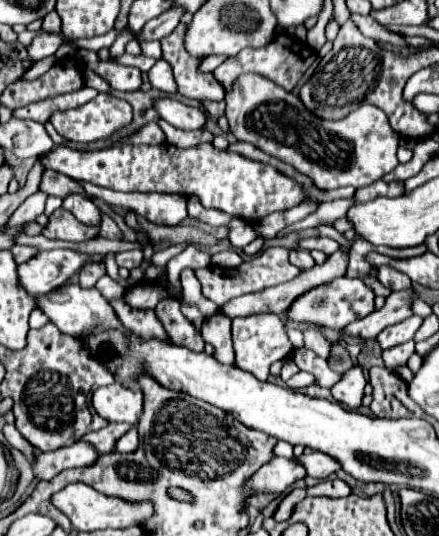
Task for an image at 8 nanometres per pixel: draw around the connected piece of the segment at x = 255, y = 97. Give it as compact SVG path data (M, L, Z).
M241 74L229 92L225 92L225 116L229 120L229 128L237 140L251 142L257 148L265 150L271 156L281 158L283 162L293 164L299 172L307 174L319 188L331 190L339 186L355 186L363 188L379 180L383 174L393 170L397 166L397 146L399 136L393 134L393 128L389 124L387 114L373 106L373 104L361 104L353 114L349 114L343 120L337 122L323 122L321 118L313 118L309 110L305 110L299 96L281 90L277 84L269 82L267 78L259 78L257 74Z

